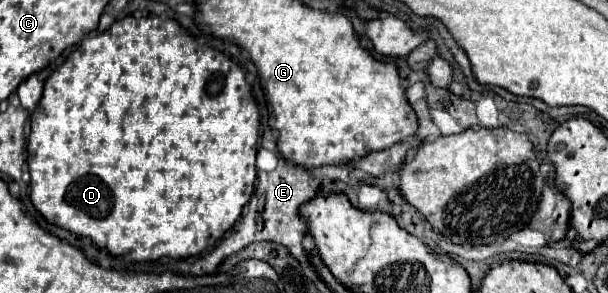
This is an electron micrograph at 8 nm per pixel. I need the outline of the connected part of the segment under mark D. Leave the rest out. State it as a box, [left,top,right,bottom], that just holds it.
[27,17,259,261]

